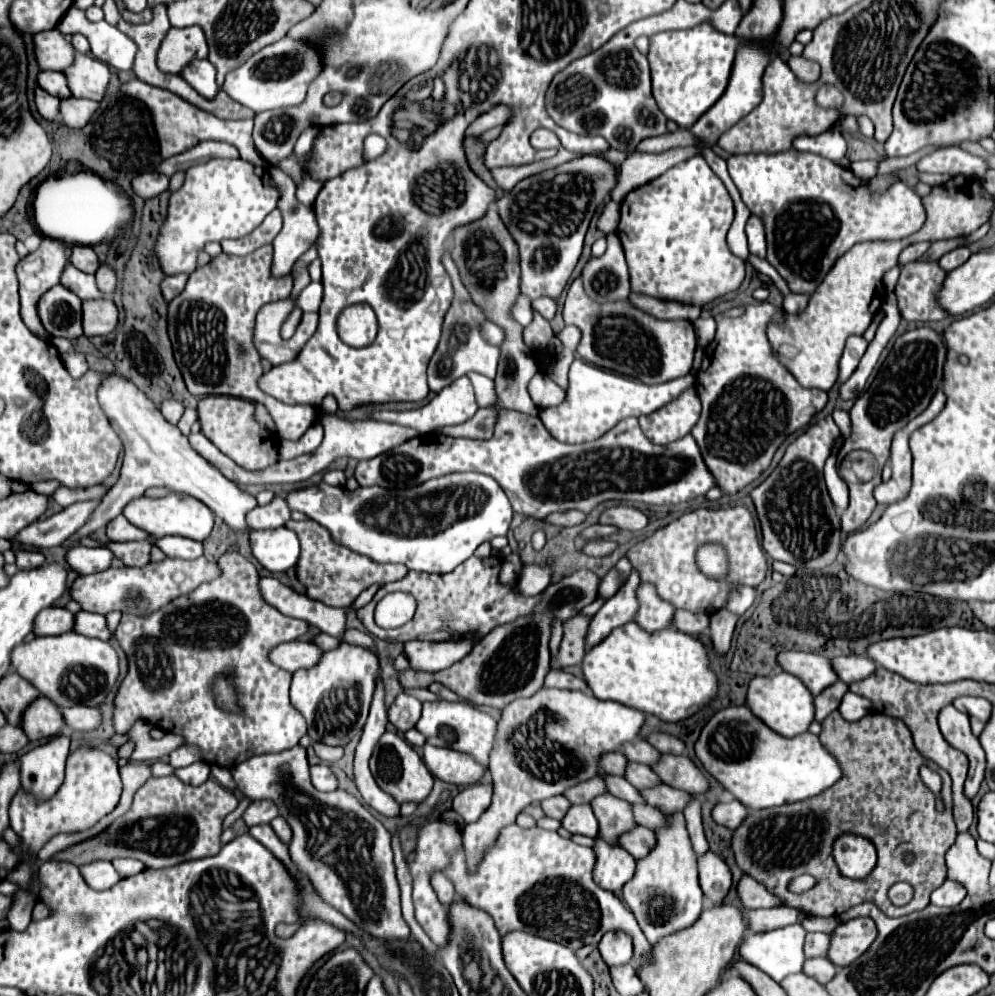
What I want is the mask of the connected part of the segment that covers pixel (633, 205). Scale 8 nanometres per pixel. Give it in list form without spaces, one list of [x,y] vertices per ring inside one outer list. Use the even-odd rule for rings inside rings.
[[[694,155],[688,161],[678,163],[668,169],[658,179],[630,191],[622,201],[622,217],[618,225],[618,237],[622,241],[632,291],[642,291],[646,295],[654,295],[660,299],[694,303],[704,307],[708,301],[736,291],[744,281],[744,261],[728,249],[726,233],[734,219],[732,197],[728,195],[724,183],[714,175],[702,155]]]

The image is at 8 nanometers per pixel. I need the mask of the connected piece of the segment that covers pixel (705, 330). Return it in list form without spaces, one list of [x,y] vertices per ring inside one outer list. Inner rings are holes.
[[[698,319],[694,323],[696,331],[698,331],[698,345],[700,347],[706,347],[712,339],[714,339],[714,333],[716,333],[716,321],[714,319]],[[702,341],[702,343],[700,343]]]

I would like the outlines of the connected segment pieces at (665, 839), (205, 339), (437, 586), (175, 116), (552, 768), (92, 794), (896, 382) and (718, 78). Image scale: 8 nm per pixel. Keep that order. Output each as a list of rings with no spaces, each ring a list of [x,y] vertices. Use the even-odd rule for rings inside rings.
[[[670,815],[670,825],[656,829],[656,837],[658,845],[648,853],[648,857],[638,861],[636,875],[622,889],[624,903],[634,913],[640,929],[652,945],[668,935],[674,935],[676,931],[694,925],[702,913],[702,889],[698,883],[696,857],[688,839],[684,815]]]
[[[266,245],[246,257],[234,257],[234,255],[222,253],[214,257],[208,265],[198,267],[190,275],[186,289],[168,305],[168,333],[174,347],[176,363],[192,395],[232,395],[232,397],[240,397],[252,403],[262,403],[268,409],[270,417],[274,419],[278,435],[288,441],[298,441],[312,425],[318,423],[320,409],[314,405],[286,405],[262,393],[256,385],[256,381],[262,375],[262,357],[258,357],[258,351],[252,339],[256,313],[266,303],[274,303],[274,301],[282,301],[290,297],[290,291],[292,291],[292,277],[290,275],[282,279],[272,277],[270,265],[272,265],[272,245]]]
[[[470,557],[470,559],[466,559],[466,563],[458,565],[452,573],[444,573],[444,575],[408,571],[408,575],[404,579],[386,583],[368,605],[356,611],[356,615],[362,623],[366,624],[366,629],[370,633],[376,633],[378,639],[388,639],[388,641],[402,641],[402,643],[412,641],[412,639],[442,641],[442,639],[448,639],[448,635],[458,635],[458,633],[462,635],[462,633],[470,633],[470,631],[478,631],[484,637],[494,627],[498,627],[502,623],[510,623],[520,615],[528,615],[538,601],[538,597],[522,597],[516,593],[514,587],[500,585],[500,581],[498,581],[500,567],[502,567],[502,559],[498,559],[498,557],[486,557],[486,559]],[[390,591],[412,593],[418,601],[418,609],[416,609],[416,615],[412,621],[408,621],[406,625],[402,625],[398,629],[386,631],[376,625],[374,607]]]
[[[128,81],[122,85],[122,91],[144,101],[148,105],[148,109],[152,111],[152,117],[154,117],[154,125],[156,125],[156,133],[158,133],[158,139],[160,139],[160,149],[162,149],[162,157],[168,159],[172,155],[178,155],[182,151],[188,151],[192,149],[196,143],[200,141],[226,141],[230,145],[234,145],[238,151],[240,151],[240,157],[250,161],[250,163],[256,163],[260,167],[264,167],[264,159],[258,155],[258,151],[254,149],[254,143],[252,143],[252,121],[250,119],[244,119],[244,121],[222,121],[206,111],[200,111],[198,107],[190,105],[188,101],[180,99],[178,95],[166,91],[166,89],[158,89],[158,87],[152,87],[144,81]]]
[[[542,687],[536,695],[528,699],[516,699],[502,711],[502,719],[498,721],[496,747],[490,755],[490,773],[494,779],[494,797],[492,805],[482,813],[482,817],[464,827],[464,847],[470,869],[478,865],[478,859],[486,851],[486,847],[498,837],[498,831],[510,823],[514,823],[516,815],[528,807],[530,803],[550,799],[554,795],[562,795],[568,787],[584,783],[596,775],[600,775],[600,757],[606,753],[620,751],[624,743],[636,741],[638,733],[646,721],[646,715],[638,709],[626,707],[616,701],[600,701],[592,693],[580,691],[560,691]]]
[[[80,747],[76,749],[66,763],[66,779],[62,787],[56,791],[56,795],[44,803],[36,803],[30,799],[30,795],[18,791],[12,799],[12,829],[16,835],[22,837],[22,845],[30,851],[38,853],[40,847],[58,833],[70,833],[70,831],[82,831],[92,827],[98,819],[108,815],[122,793],[122,783],[118,775],[116,761],[106,755],[104,751]]]
[[[918,327],[898,337],[880,373],[876,375],[876,383],[872,383],[870,389],[864,391],[850,409],[852,435],[840,447],[838,461],[842,461],[850,451],[862,449],[870,451],[876,457],[880,471],[886,459],[890,457],[890,443],[894,433],[900,431],[902,425],[912,421],[918,413],[922,413],[928,407],[932,395],[936,393],[942,381],[944,363],[946,363],[944,335],[936,333],[934,329]]]
[[[706,23],[694,29],[666,31],[650,37],[648,61],[652,69],[652,95],[660,111],[688,129],[724,93],[734,63],[734,47],[738,47],[734,35],[724,35]]]

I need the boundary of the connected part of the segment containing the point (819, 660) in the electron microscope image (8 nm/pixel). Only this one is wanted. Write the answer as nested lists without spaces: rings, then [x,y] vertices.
[[[784,651],[782,655],[778,655],[778,663],[782,665],[784,671],[800,677],[814,695],[820,695],[826,687],[838,681],[832,661],[822,655],[802,653],[802,651]]]

